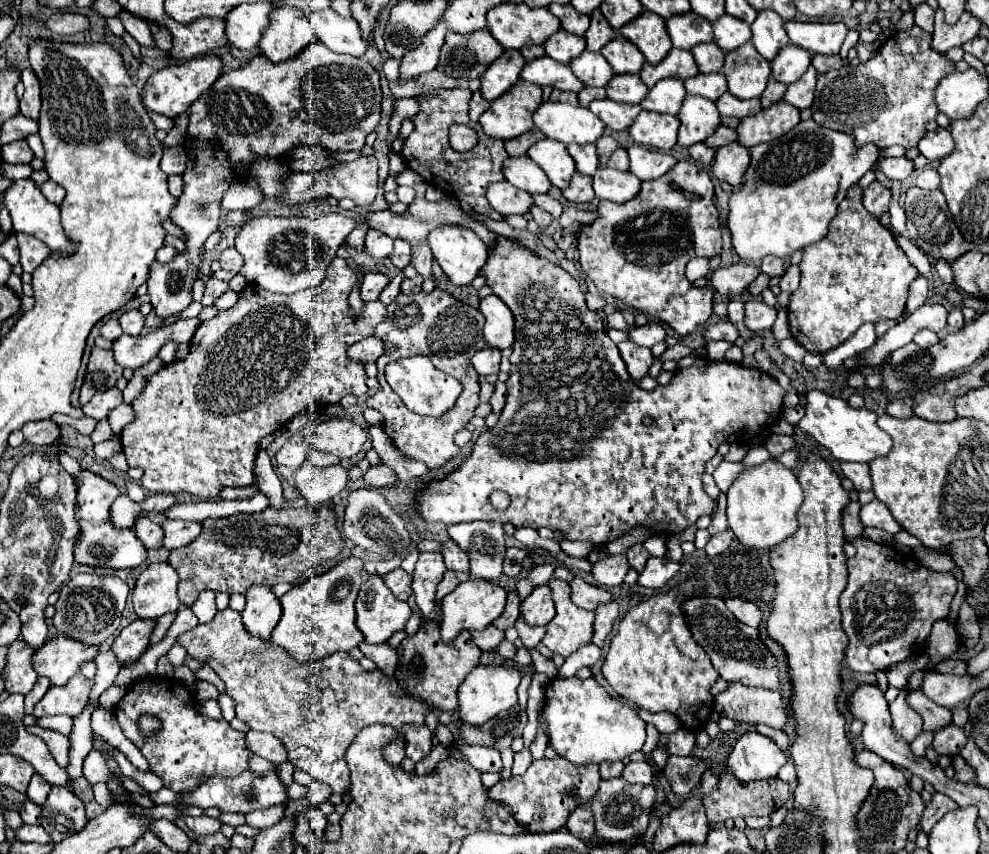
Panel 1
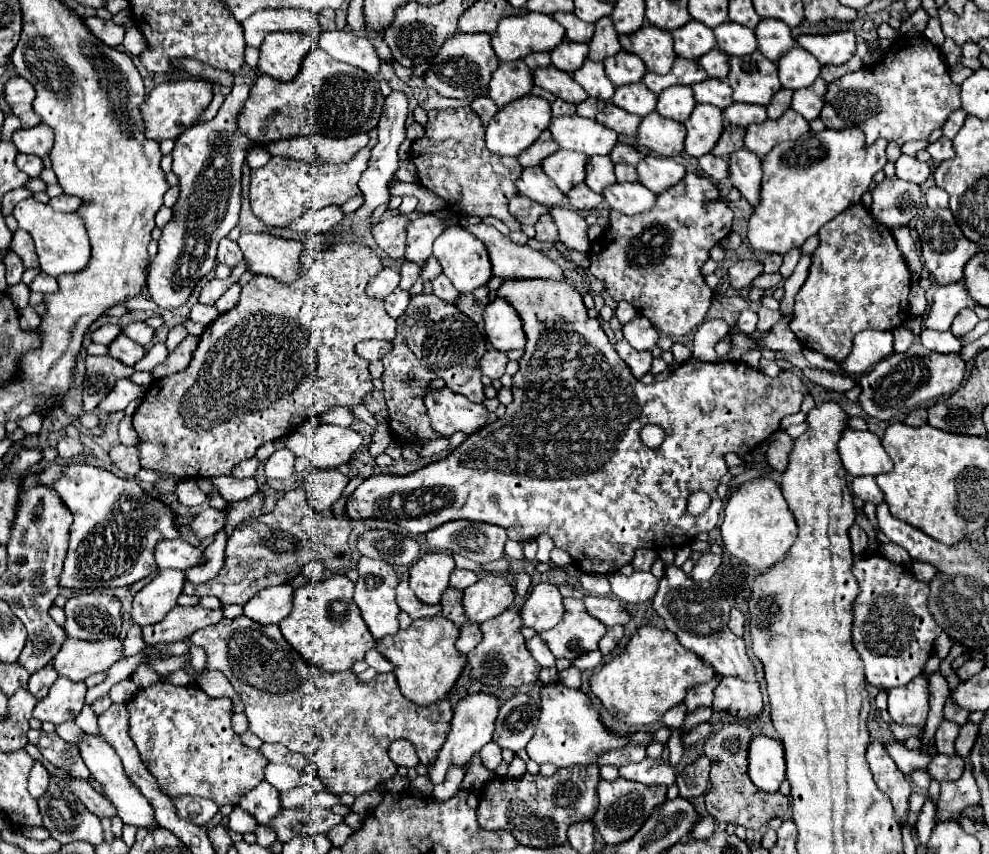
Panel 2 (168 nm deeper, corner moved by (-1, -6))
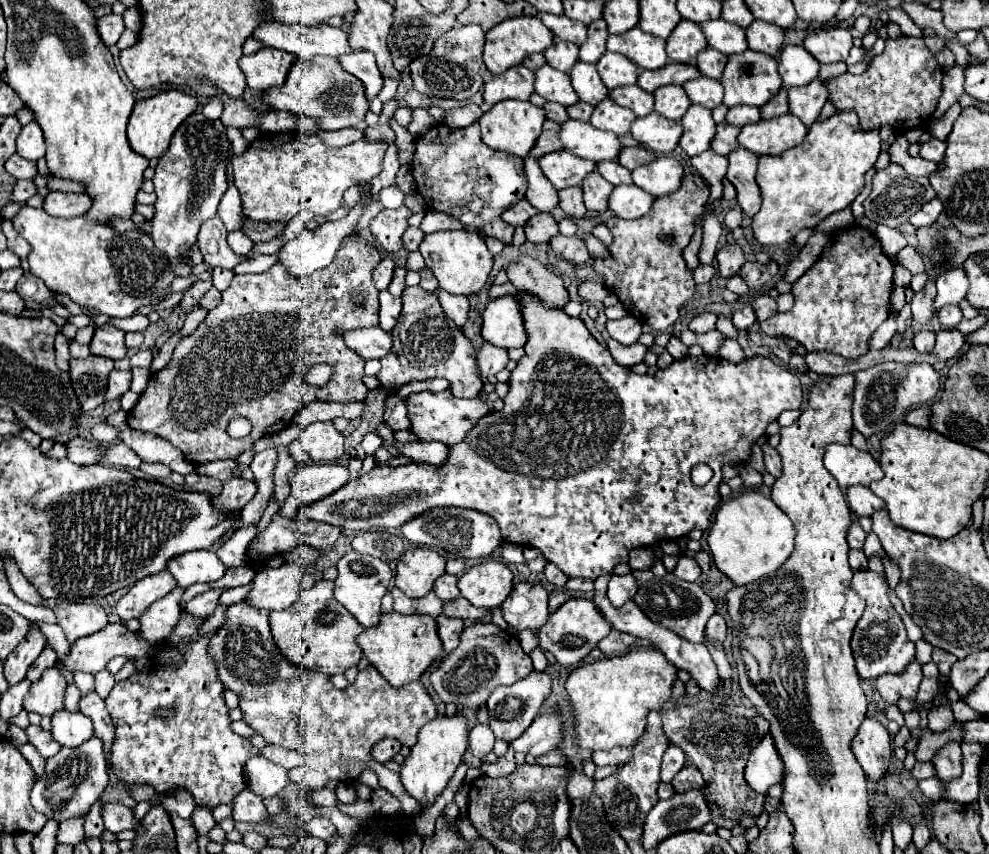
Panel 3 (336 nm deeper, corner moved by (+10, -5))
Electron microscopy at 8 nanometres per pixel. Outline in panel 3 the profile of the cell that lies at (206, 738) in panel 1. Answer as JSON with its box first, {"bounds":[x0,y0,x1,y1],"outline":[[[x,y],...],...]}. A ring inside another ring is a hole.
{"bounds":[106,612,258,808],"outline":[[[184,612],[166,638],[166,648],[180,652],[182,664],[174,668],[154,666],[150,668],[150,672],[134,674],[112,688],[110,696],[106,698],[106,706],[116,726],[116,738],[108,752],[108,760],[112,764],[112,774],[122,784],[148,784],[160,794],[174,788],[186,788],[188,792],[192,792],[198,806],[214,808],[218,804],[232,804],[234,796],[246,788],[242,768],[254,754],[258,754],[258,748],[254,748],[248,738],[234,734],[230,728],[232,720],[224,702],[224,684],[218,678],[214,658],[210,658],[208,654],[210,638],[214,636],[214,632],[198,634],[202,624],[204,620]]]}

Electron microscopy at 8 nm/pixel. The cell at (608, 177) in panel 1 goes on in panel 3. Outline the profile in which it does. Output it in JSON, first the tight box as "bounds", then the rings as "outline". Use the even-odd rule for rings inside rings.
{"bounds":[608,184,654,218],"outline":[[[634,184],[616,186],[608,200],[610,210],[616,212],[618,218],[640,218],[650,212],[652,204],[654,198],[648,196],[644,190],[636,188]]]}

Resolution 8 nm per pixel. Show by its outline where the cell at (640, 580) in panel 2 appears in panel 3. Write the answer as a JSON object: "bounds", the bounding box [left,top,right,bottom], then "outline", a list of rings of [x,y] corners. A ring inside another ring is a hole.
{"bounds":[608,574,638,608],"outline":[[[632,574],[612,576],[610,578],[610,584],[608,584],[608,600],[612,602],[614,608],[620,608],[628,600],[632,600],[636,592],[638,592],[638,586],[636,586],[636,580],[634,580]]]}

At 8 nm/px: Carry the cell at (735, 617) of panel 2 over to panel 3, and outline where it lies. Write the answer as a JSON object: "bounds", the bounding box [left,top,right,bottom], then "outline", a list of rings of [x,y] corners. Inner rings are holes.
{"bounds":[704,614,726,642],"outline":[[[714,614],[708,620],[704,634],[706,634],[706,638],[710,638],[714,642],[724,642],[724,638],[726,638],[726,622],[724,622],[724,618],[720,614]]]}

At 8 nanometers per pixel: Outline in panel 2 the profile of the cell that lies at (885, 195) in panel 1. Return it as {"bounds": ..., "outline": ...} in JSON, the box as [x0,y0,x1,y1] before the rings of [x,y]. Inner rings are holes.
{"bounds":[871,177,923,227],"outline":[[[897,177],[877,183],[871,195],[871,215],[885,227],[911,223],[919,215],[923,201],[919,185],[899,181]]]}

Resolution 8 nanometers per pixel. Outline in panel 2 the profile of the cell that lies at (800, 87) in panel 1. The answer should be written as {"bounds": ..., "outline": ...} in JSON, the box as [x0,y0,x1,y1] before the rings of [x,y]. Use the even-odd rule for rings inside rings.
{"bounds":[791,77,827,121],"outline":[[[817,77],[813,81],[813,85],[803,87],[799,91],[793,93],[793,101],[791,101],[791,109],[795,109],[799,115],[803,115],[807,121],[817,119],[821,109],[823,109],[823,95],[827,93],[827,83]]]}

